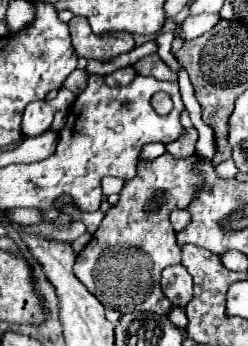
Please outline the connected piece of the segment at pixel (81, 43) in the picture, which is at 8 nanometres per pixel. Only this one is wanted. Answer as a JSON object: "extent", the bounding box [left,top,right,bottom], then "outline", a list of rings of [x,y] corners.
{"extent":[68,17,134,61],"outline":[[[72,17],[68,27],[72,35],[72,45],[78,57],[108,61],[120,53],[134,49],[134,37],[130,33],[112,31],[112,33],[96,35],[92,33],[90,23],[86,23],[86,19],[82,17]]]}

